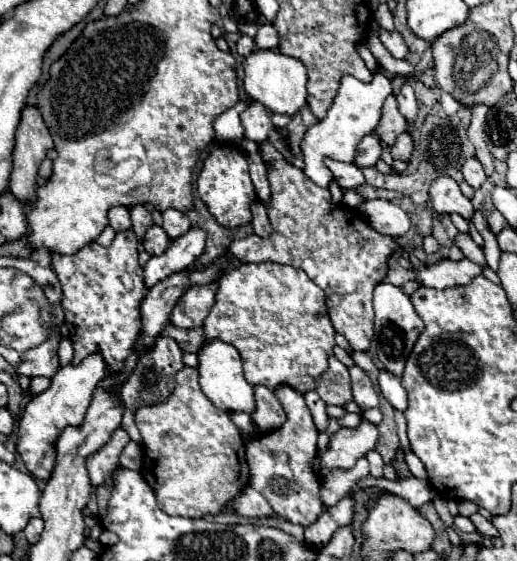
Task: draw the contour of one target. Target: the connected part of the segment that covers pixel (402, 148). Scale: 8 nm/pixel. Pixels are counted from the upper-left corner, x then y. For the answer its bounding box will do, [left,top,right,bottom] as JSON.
[391,131,415,161]

